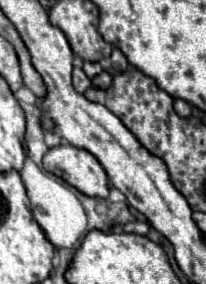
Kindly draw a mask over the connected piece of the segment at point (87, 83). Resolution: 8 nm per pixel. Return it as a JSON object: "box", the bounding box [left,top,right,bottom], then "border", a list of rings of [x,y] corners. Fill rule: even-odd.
{"box":[73,68,93,94],"border":[[[73,68],[73,88],[79,92],[79,94],[83,94],[85,90],[89,90],[93,84],[91,84],[91,80],[87,78],[87,74],[81,70],[81,68]]]}

